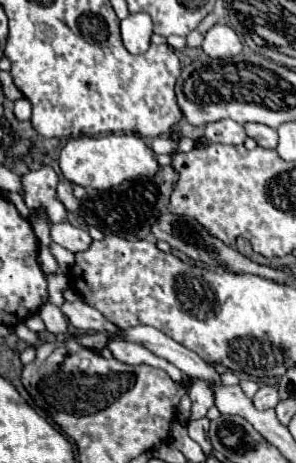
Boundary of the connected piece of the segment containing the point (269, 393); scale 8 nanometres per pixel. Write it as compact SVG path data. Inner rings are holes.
M263 385L263 387L255 393L253 403L255 403L257 409L273 409L273 407L279 403L277 389L275 389L275 387L269 387L269 385Z

